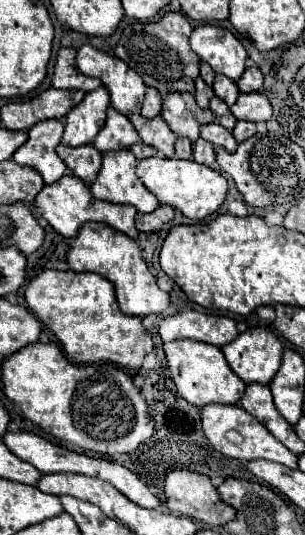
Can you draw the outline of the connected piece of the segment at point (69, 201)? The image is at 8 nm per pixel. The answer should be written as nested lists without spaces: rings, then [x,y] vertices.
[[[63,175],[59,181],[45,185],[41,189],[41,193],[35,197],[35,207],[41,211],[41,215],[49,221],[49,225],[61,233],[63,237],[77,237],[79,229],[87,223],[87,221],[97,221],[97,223],[105,223],[133,239],[139,237],[139,231],[135,229],[135,215],[137,211],[133,209],[133,205],[115,205],[115,203],[105,203],[99,201],[91,195],[89,187],[75,175]]]

